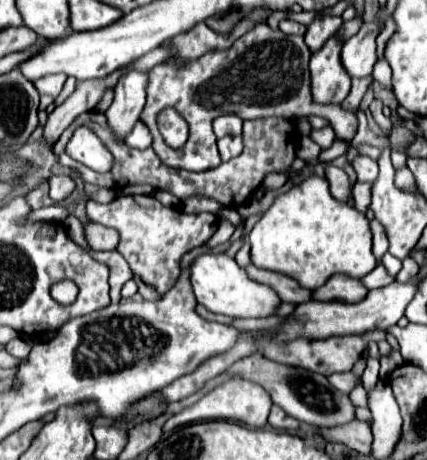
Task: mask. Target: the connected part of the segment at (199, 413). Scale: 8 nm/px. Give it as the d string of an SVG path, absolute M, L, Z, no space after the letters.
M228 379L228 381L220 383L218 387L214 387L214 389L212 389L208 395L204 395L198 403L194 403L194 405L190 405L188 409L172 415L172 417L164 423L162 431L164 431L164 433L170 433L172 429L188 423L210 421L210 419L230 419L230 421L246 423L248 427L264 427L264 425L266 425L266 419L268 419L268 413L270 413L270 407L272 407L272 399L270 399L270 395L268 395L262 387L258 387L258 385L254 385L254 383L246 381L246 379Z

